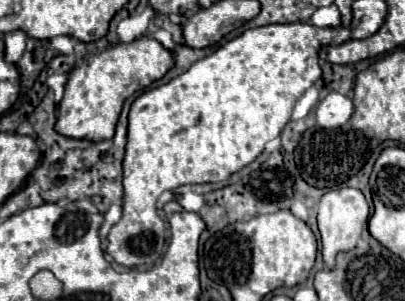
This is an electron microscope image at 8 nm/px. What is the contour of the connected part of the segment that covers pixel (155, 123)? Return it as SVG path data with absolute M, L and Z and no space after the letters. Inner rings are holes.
M306 22L270 24L270 26L262 26L262 28L250 28L250 30L242 32L240 36L236 36L234 40L226 42L224 46L220 46L214 54L210 54L210 56L194 62L190 66L190 70L186 70L184 74L172 78L168 84L156 86L156 88L146 90L144 94L140 94L132 102L132 108L130 108L130 114L128 114L126 156L124 156L124 202L122 202L122 218L110 230L110 234L108 234L108 246L106 246L106 252L112 256L112 260L116 264L120 264L120 266L126 266L126 268L140 268L140 266L154 264L162 256L162 252L164 252L164 240L166 240L166 236L164 236L164 222L156 214L156 198L164 190L174 190L174 188L184 186L184 184L224 182L224 180L228 180L230 174L234 174L240 168L248 166L264 150L264 144L268 140L274 140L282 132L282 128L288 124L296 100L322 76L322 70L318 68L318 50L322 46L334 46L334 44L342 44L342 42L346 42L346 28L316 28L316 26L306 24Z

